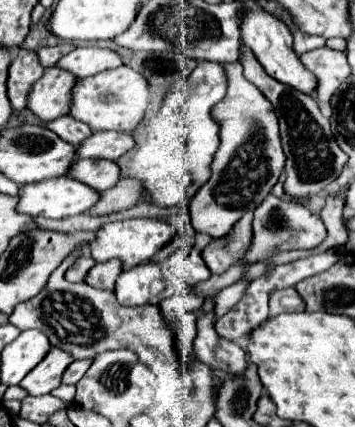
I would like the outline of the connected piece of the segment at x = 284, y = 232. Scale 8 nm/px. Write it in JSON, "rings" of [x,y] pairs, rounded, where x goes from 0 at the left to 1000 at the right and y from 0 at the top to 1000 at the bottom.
{"rings":[[[761,452],[715,494],[715,560],[704,588],[687,602],[687,616],[721,616],[744,607],[744,564],[755,564],[749,574],[766,588],[823,588],[823,583],[885,583],[913,560],[918,532],[890,499],[879,499],[856,480],[839,480],[811,466],[783,466]]]}

